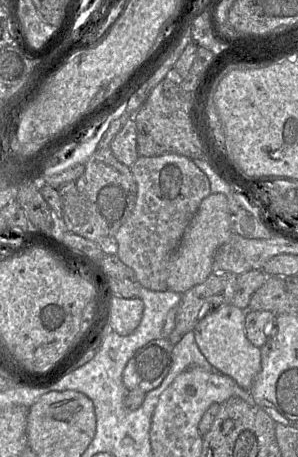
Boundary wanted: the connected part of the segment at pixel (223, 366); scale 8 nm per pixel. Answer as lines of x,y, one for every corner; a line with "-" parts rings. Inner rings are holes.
227,304
206,315
193,329
196,344
214,369
231,377
241,388
249,390
261,370
260,348
255,347
245,334
246,311

